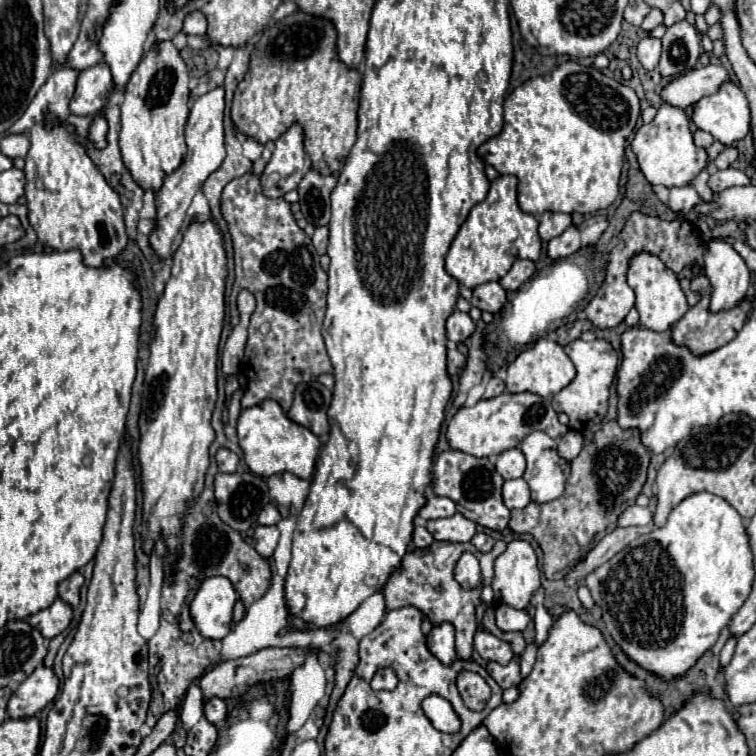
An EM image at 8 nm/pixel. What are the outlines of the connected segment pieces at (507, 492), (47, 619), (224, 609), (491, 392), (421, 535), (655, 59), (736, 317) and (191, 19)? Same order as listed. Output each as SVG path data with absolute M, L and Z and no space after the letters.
M509 479L503 483L503 503L509 509L523 509L529 501L529 487L525 479Z
M55 599L55 603L51 607L31 615L27 619L27 623L31 623L33 627L39 627L43 637L53 639L53 637L57 637L61 631L65 631L69 627L71 617L73 617L71 607L67 603L63 603L61 599Z
M205 579L189 603L189 613L197 631L207 639L223 639L231 631L233 605L237 599L229 579Z
M491 377L487 381L487 387L485 387L485 393L483 393L483 399L491 399L491 397L497 397L505 391L505 383L499 379L499 377Z
M415 527L413 529L413 545L419 549L427 549L433 543L433 535L425 527Z
M645 37L639 41L637 45L637 57L641 61L641 65L647 71L653 71L659 63L659 55L661 55L661 39L657 37Z
M697 275L697 277L691 281L691 285L693 285L695 291L703 289L703 291L705 291L705 297L703 297L695 307L691 307L691 309L675 323L675 327L673 327L673 341L675 341L677 345L687 345L687 347L689 347L693 353L697 353L697 355L703 355L703 353L709 353L709 351L713 351L713 349L723 347L725 343L729 343L729 341L741 331L741 327L743 327L743 323L745 323L745 319L747 319L747 315L749 315L755 299L753 299L753 297L743 297L743 303L739 303L739 307L733 307L731 311L713 313L713 311L709 311L709 301L711 301L711 283L709 283L709 279L707 279L705 275Z
M198 10L189 13L185 23L183 23L183 33L205 35L205 31L207 31L207 19L204 14Z

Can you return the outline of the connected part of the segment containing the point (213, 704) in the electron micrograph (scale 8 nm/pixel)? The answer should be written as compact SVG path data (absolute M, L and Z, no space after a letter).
M213 697L213 699L209 699L209 701L205 703L205 717L207 717L207 721L211 721L213 725L217 725L219 721L223 721L225 715L227 715L227 705L225 705L223 699Z

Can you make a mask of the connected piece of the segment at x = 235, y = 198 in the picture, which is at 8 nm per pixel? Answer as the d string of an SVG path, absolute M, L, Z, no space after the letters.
M253 171L227 183L221 197L221 213L229 223L235 249L231 317L239 317L235 297L241 289L251 291L257 301L257 307L251 313L249 339L241 365L241 371L247 377L247 391L241 399L241 407L253 407L263 399L273 399L283 411L289 411L293 391L299 383L309 383L323 373L333 373L321 337L327 273L319 263L319 253L311 239L297 225L291 205L283 197L265 197L259 175Z

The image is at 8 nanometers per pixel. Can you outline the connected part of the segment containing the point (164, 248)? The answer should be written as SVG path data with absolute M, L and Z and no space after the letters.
M217 87L205 95L201 95L193 105L191 113L185 125L185 141L187 141L187 155L183 163L163 179L163 187L155 193L155 209L157 209L157 221L155 231L149 233L149 245L155 251L155 255L163 261L167 261L173 255L173 245L181 233L181 227L185 223L187 207L191 205L191 199L197 191L197 185L203 183L225 159L225 143L223 143L223 87Z

